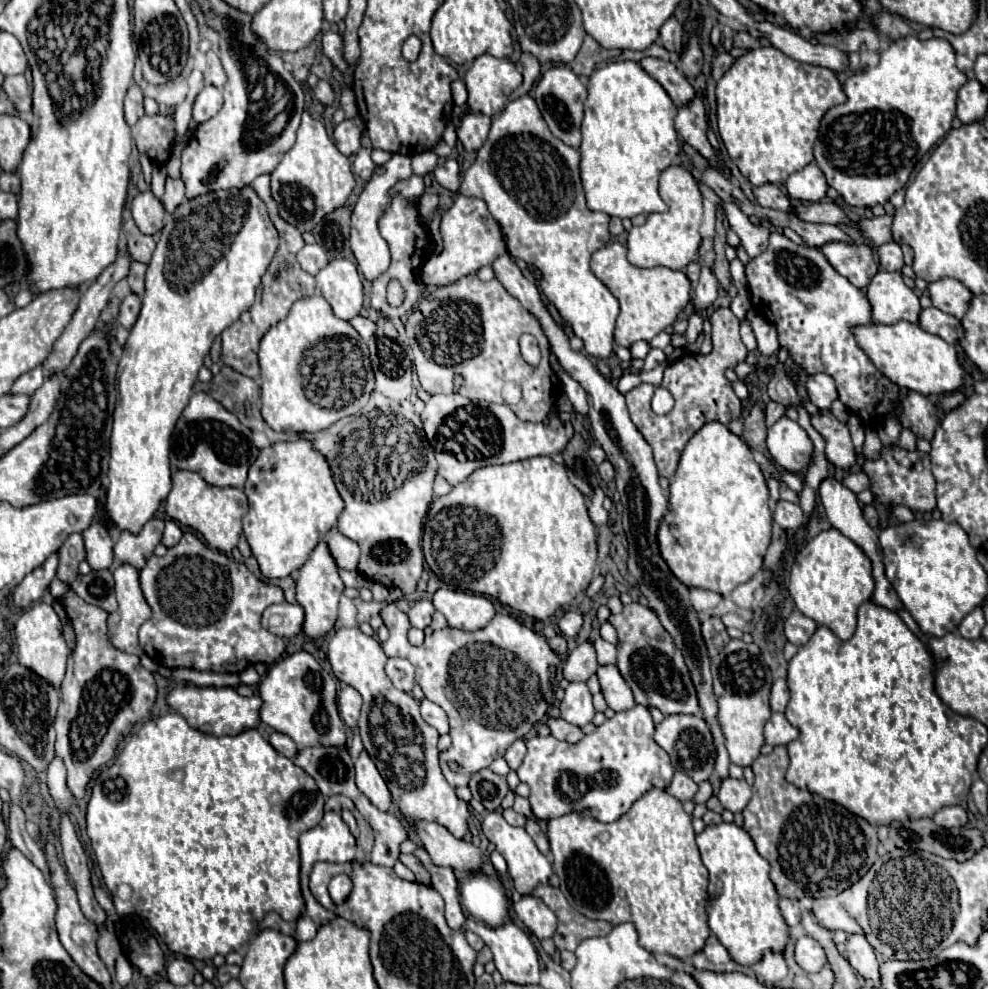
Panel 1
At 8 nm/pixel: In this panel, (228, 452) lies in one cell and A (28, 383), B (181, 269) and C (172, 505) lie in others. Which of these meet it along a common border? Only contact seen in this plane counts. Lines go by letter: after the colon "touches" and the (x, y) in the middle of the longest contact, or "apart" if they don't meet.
A: apart
B: touches (173, 431)
C: touches (206, 481)

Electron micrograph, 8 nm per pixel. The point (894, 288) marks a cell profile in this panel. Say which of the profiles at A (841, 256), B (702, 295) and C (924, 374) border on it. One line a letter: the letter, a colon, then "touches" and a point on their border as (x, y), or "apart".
A: touches (871, 279)
B: apart
C: touches (896, 322)

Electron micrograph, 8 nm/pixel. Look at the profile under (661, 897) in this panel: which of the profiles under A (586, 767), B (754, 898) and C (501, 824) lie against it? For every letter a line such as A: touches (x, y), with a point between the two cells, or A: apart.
A: touches (629, 807)
B: touches (707, 883)
C: touches (552, 864)

